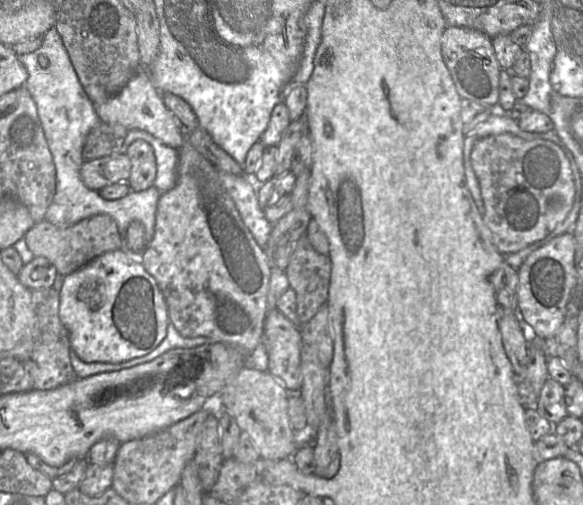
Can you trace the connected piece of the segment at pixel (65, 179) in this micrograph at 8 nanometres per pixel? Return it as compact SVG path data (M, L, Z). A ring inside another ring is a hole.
M55 27L43 35L42 45L34 52L18 56L18 60L28 73L24 87L34 100L38 117L40 119L49 150L51 152L56 171L56 188L54 198L49 205L44 219L58 227L69 227L83 219L105 214L110 216L116 223L121 240L122 248L131 259L139 259L141 255L134 254L124 245L127 228L133 221L139 221L144 227L146 245L150 243L155 232L155 215L157 202L162 193L172 189L176 183L176 169L178 164L178 149L166 145L160 139L148 132L132 129L123 141L119 152L126 153L127 148L135 140L144 140L153 148L156 159L156 176L149 189L141 192L130 191L125 197L116 200L105 200L99 192L85 186L80 176L80 167L85 161L82 150L86 137L91 129L101 123L94 103L85 93L63 41ZM46 57L48 66L43 68L38 59Z

